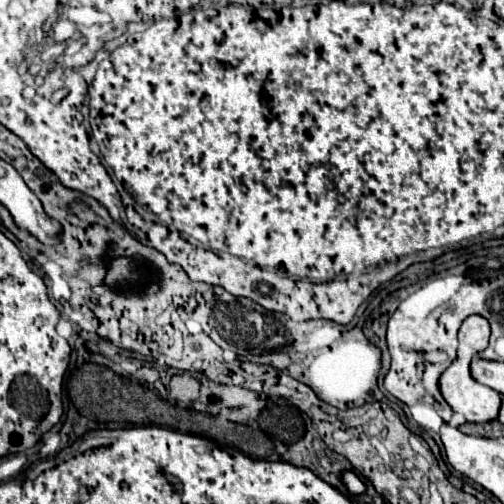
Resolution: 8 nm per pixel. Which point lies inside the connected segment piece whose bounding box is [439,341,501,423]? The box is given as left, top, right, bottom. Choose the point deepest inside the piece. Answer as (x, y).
(479, 404)

